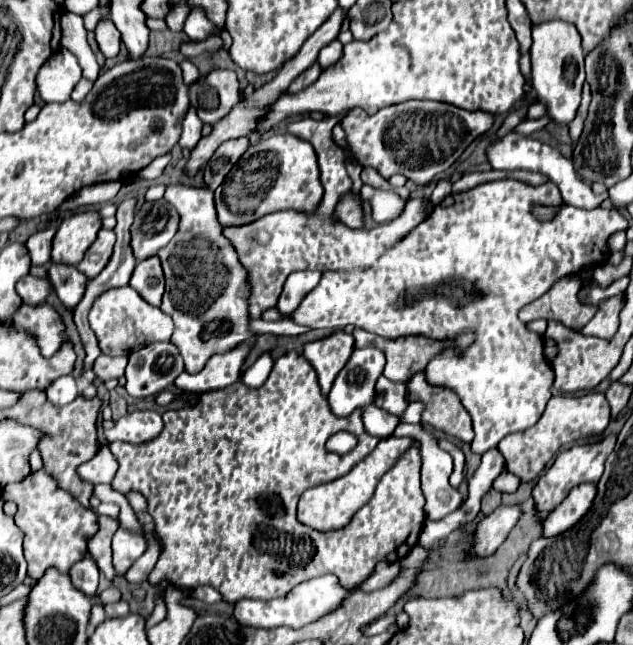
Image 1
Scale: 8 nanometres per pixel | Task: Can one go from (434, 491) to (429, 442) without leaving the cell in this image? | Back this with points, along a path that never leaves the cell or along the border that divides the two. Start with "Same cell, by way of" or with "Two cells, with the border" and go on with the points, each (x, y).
Same cell, by way of (432, 467)

